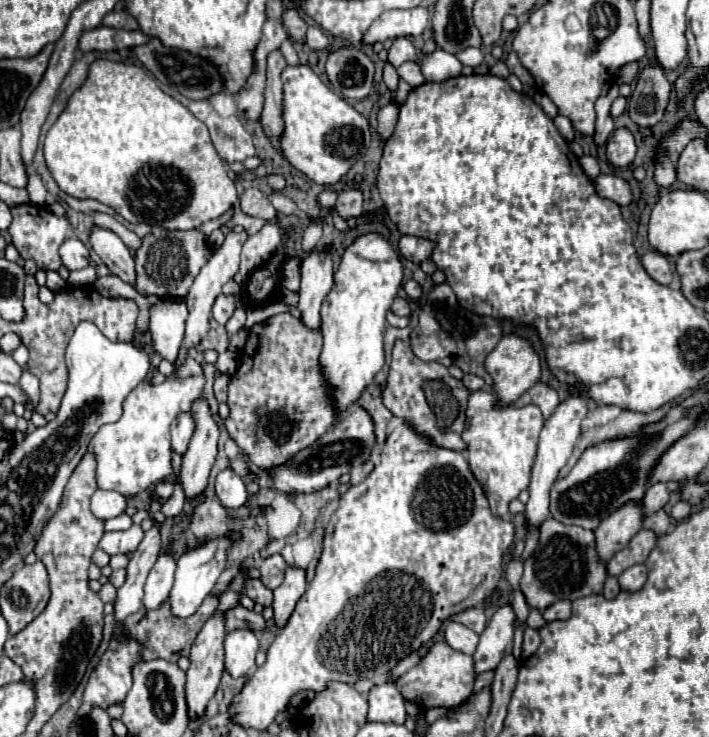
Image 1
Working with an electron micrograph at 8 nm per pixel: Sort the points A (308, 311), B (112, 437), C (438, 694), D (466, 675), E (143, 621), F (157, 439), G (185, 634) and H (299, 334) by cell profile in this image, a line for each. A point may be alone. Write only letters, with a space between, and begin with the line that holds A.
A
B F
C D
E G
H

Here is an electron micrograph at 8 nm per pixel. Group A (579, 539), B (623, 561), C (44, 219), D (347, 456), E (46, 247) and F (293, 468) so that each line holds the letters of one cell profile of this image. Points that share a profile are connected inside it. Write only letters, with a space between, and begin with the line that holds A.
A
B
C E
D F

